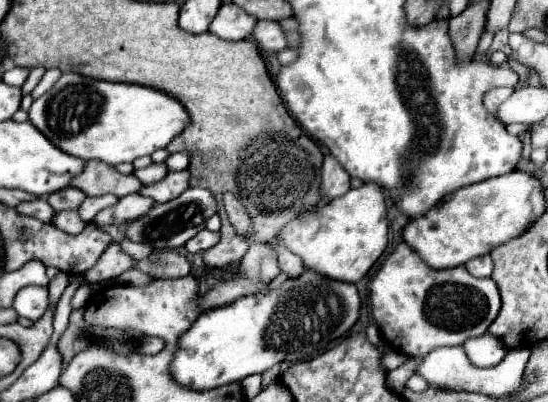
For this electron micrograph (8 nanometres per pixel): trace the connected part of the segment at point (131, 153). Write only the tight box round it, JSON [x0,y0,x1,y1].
[29,72,189,166]

